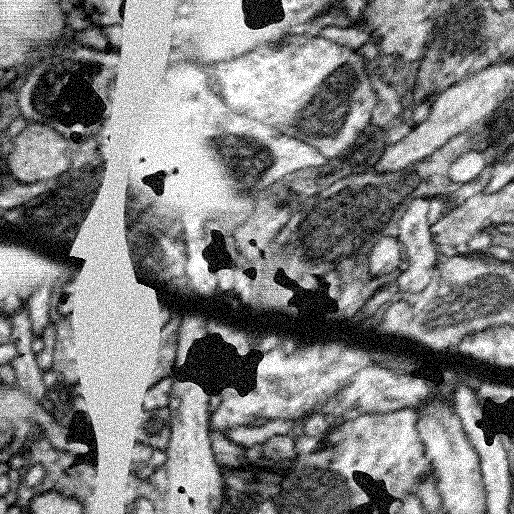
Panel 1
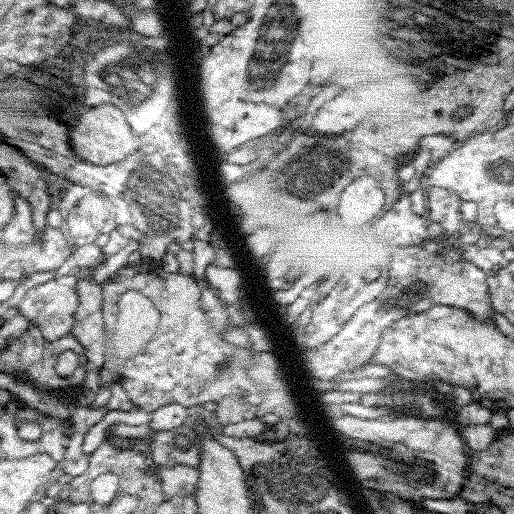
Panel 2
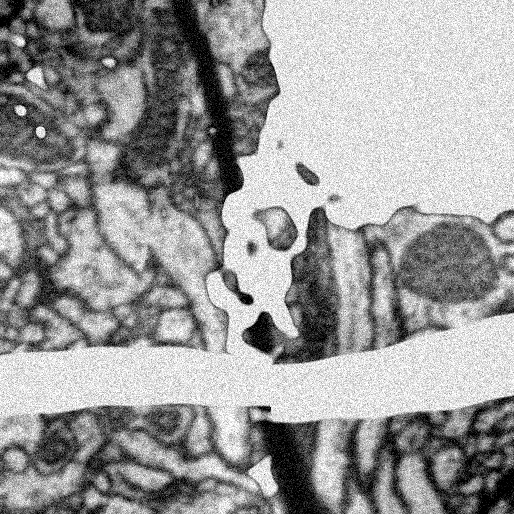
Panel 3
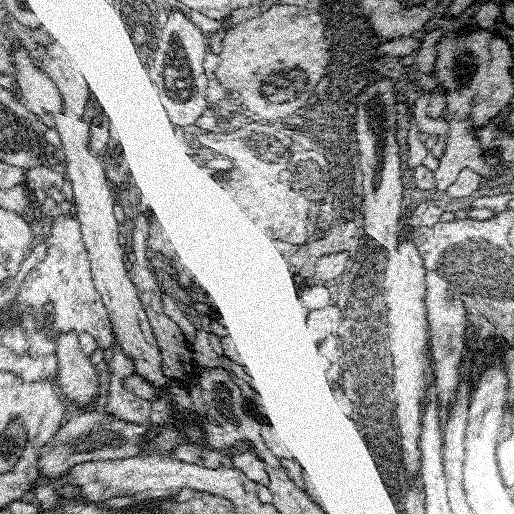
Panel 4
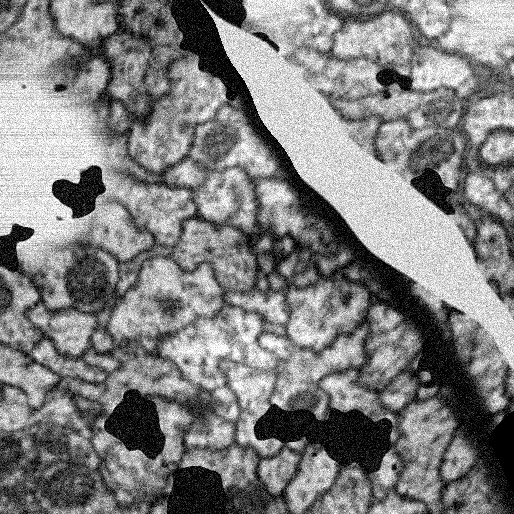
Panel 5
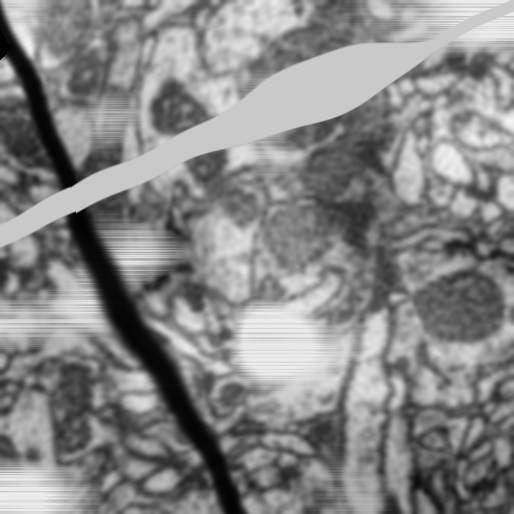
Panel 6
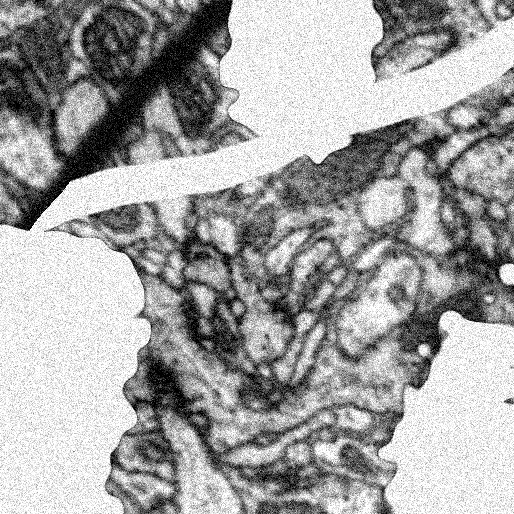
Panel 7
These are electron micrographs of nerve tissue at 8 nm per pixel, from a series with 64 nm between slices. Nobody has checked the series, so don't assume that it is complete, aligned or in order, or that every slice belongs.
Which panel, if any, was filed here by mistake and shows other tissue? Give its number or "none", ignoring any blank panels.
5

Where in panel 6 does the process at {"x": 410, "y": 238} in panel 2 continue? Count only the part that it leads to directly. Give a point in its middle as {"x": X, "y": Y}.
{"x": 408, "y": 177}

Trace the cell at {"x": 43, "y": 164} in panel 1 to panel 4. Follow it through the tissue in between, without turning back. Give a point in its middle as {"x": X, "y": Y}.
{"x": 65, "y": 66}

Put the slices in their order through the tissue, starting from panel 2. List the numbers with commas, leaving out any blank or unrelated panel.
2, 7, 1, 6, 3, 4

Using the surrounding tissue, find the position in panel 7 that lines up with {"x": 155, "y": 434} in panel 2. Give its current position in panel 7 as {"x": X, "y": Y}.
{"x": 128, "y": 441}

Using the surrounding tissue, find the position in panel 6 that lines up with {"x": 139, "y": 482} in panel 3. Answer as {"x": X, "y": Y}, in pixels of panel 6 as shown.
{"x": 152, "y": 488}

